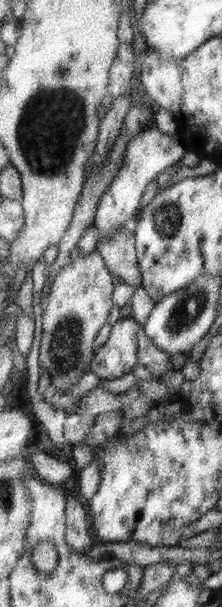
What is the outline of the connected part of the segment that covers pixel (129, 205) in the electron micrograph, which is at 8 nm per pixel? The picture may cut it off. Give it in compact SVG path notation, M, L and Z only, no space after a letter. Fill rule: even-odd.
M151 125L144 133L130 140L126 150L124 165L120 168L118 176L108 186L101 197L93 225L99 229L99 235L109 235L121 227L131 226L134 215L140 212L140 201L146 187L156 180L160 173L166 171L170 165L178 163L187 148L177 135L166 136L156 126Z

